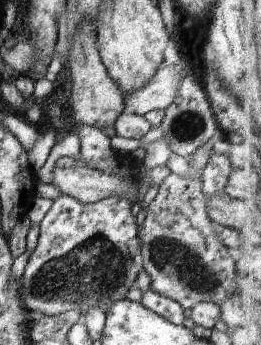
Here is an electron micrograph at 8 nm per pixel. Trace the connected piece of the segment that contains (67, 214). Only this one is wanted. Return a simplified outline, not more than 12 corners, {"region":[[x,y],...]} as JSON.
{"region":[[53,200],[18,279],[29,311],[106,312],[142,272],[132,205]]}

